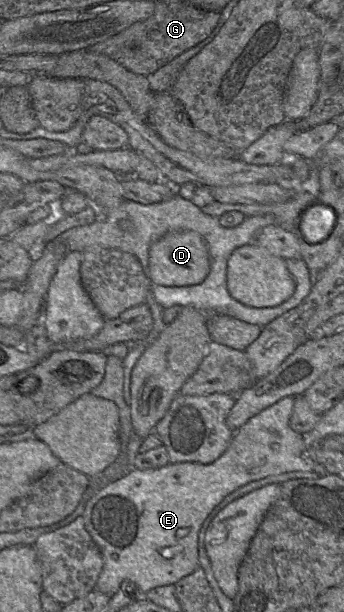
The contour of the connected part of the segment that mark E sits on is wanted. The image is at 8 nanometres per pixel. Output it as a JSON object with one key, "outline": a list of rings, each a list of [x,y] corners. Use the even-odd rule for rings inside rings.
{"outline":[[[284,397],[249,419],[236,430],[224,453],[210,464],[182,462],[151,470],[131,469],[124,477],[108,483],[91,497],[83,514],[85,528],[99,547],[104,561],[96,589],[113,596],[124,581],[130,581],[137,585],[143,596],[156,587],[175,585],[200,567],[200,528],[210,512],[227,495],[249,482],[267,476],[313,470],[315,461],[308,454],[309,446],[303,435],[289,425],[294,398]]]}

